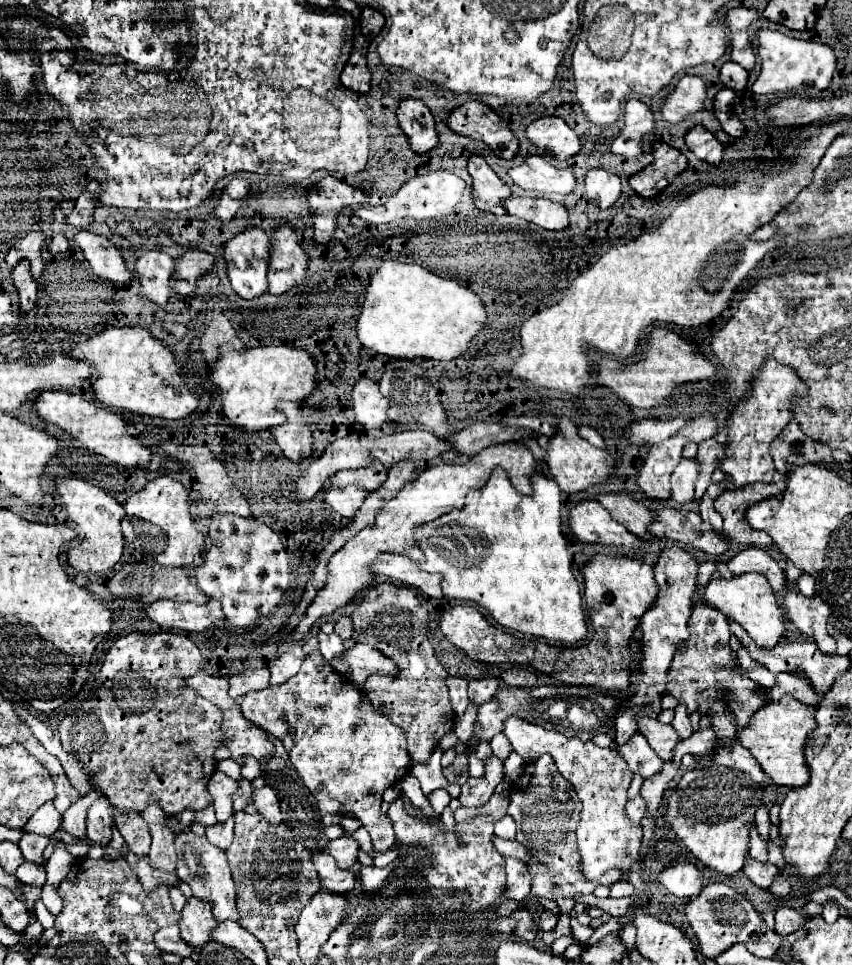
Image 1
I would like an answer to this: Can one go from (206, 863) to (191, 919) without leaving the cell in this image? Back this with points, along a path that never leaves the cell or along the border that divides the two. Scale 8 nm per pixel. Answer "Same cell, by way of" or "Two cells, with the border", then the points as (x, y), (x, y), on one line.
Two cells, with the border (193, 897), (195, 899), (201, 900), (203, 903), (210, 903), (212, 914), (219, 923)

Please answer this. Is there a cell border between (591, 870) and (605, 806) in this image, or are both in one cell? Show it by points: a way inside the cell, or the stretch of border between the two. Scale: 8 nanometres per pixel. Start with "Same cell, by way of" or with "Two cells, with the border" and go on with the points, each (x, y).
Same cell, by way of (589, 867), (601, 814)

